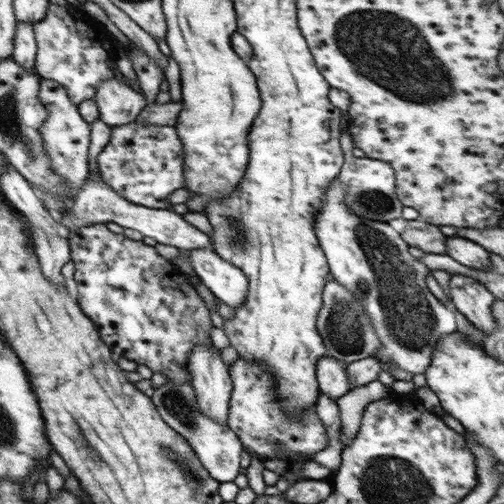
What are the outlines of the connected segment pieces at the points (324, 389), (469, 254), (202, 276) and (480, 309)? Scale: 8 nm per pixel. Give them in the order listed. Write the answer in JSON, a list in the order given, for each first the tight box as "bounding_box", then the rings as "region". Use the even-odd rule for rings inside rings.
[{"bounding_box":[316,357,350,400],"region":[[[321,357],[316,364],[319,392],[336,400],[350,392],[348,365],[333,357]]]},{"bounding_box":[446,237,489,270],"region":[[[446,237],[446,255],[464,266],[484,270],[489,267],[489,252],[480,244],[465,237]]]},{"bounding_box":[184,248,249,308],"region":[[[197,248],[184,254],[190,258],[194,272],[196,272],[201,283],[207,286],[214,296],[232,308],[238,308],[245,304],[249,280],[241,268],[235,267],[232,263],[224,260],[210,248]]]},{"bounding_box":[448,274,496,337],"region":[[[452,274],[448,297],[449,304],[456,313],[462,313],[466,319],[482,330],[486,337],[495,330],[492,303],[496,298],[482,283],[466,275]]]}]

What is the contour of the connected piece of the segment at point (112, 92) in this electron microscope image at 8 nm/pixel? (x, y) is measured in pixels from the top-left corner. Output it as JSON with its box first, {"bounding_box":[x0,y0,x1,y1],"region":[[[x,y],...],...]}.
{"bounding_box":[94,76,147,127],"region":[[[115,76],[99,84],[94,99],[100,120],[109,127],[134,121],[147,101],[141,91],[132,89],[129,83],[118,81]]]}

